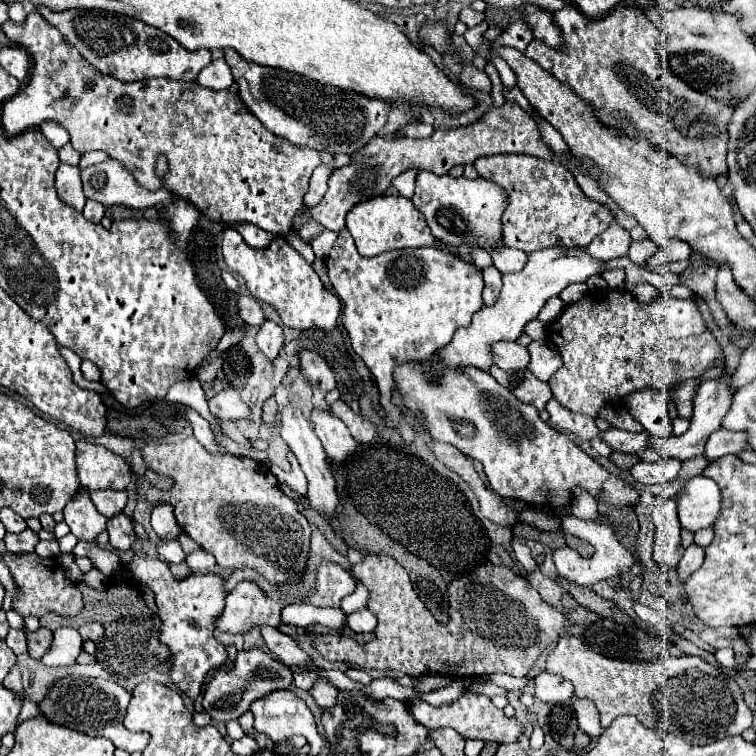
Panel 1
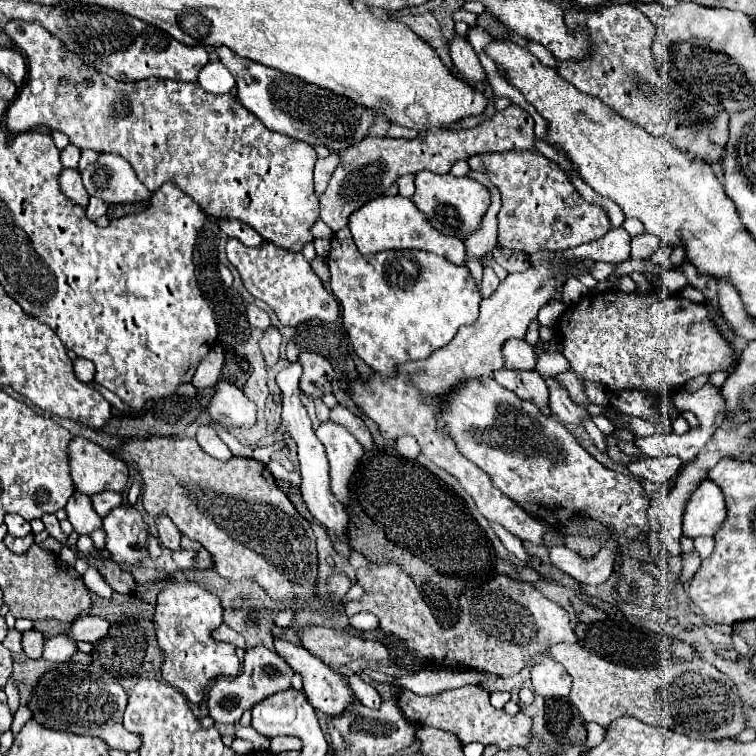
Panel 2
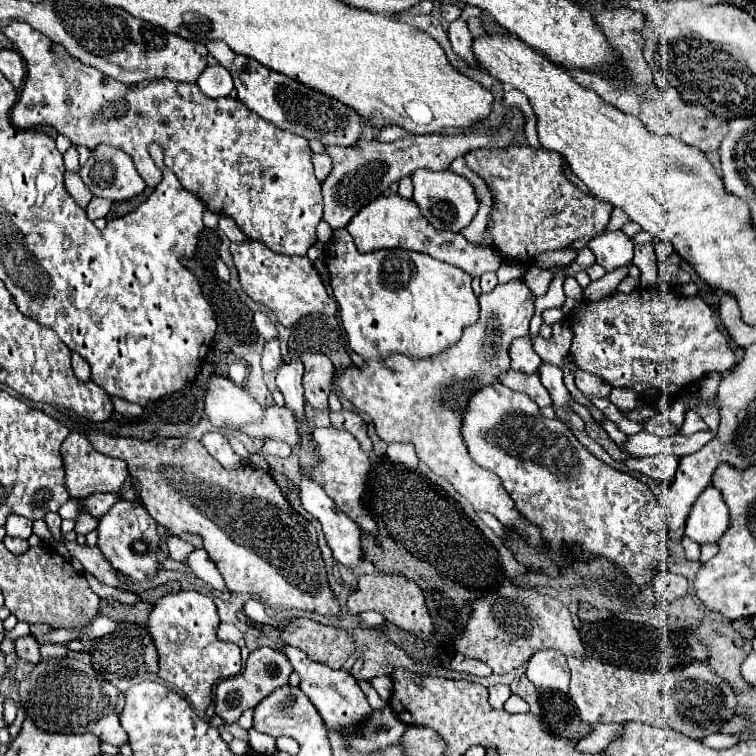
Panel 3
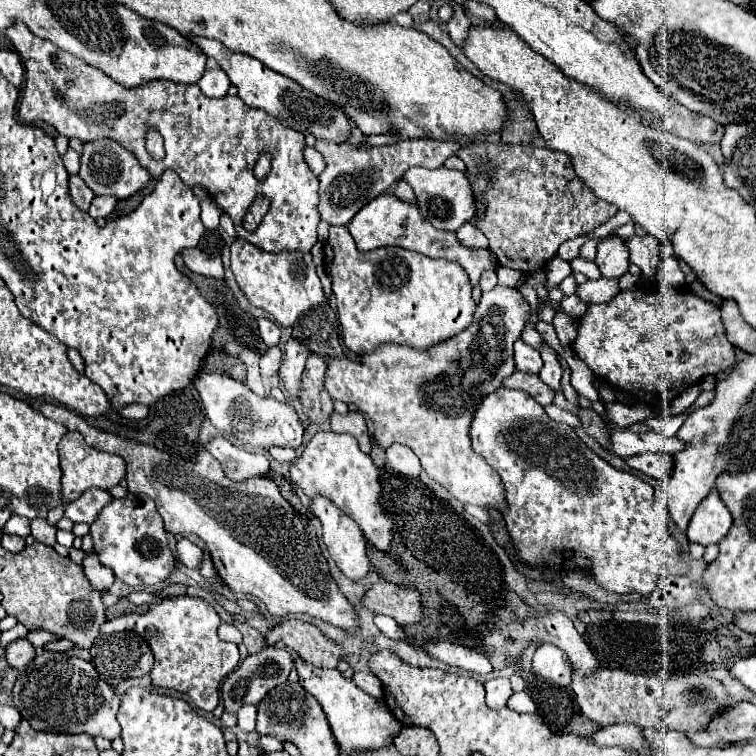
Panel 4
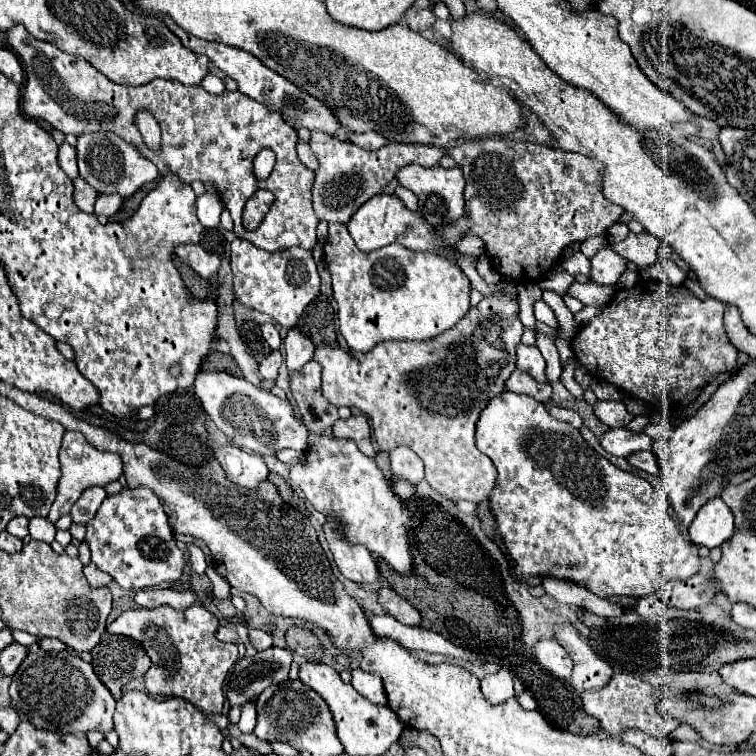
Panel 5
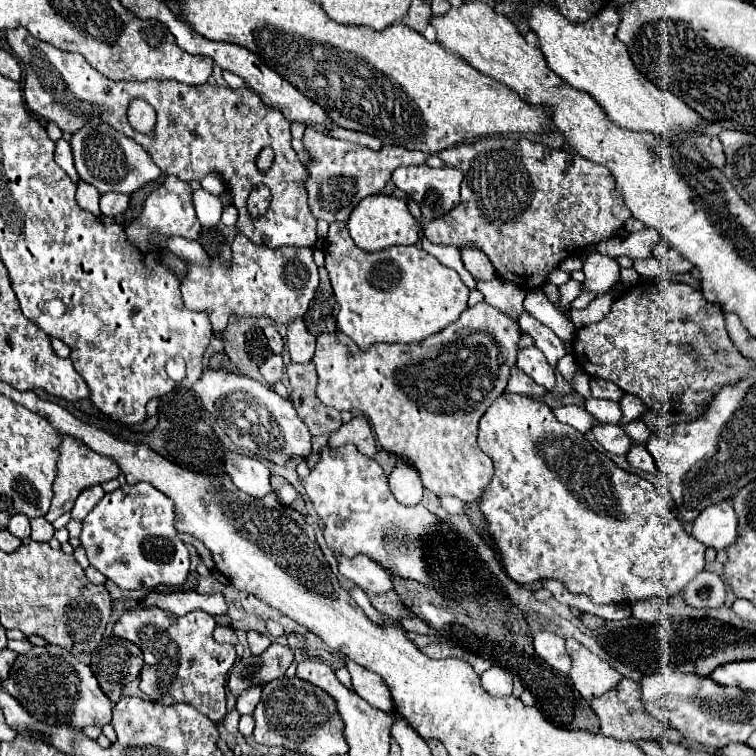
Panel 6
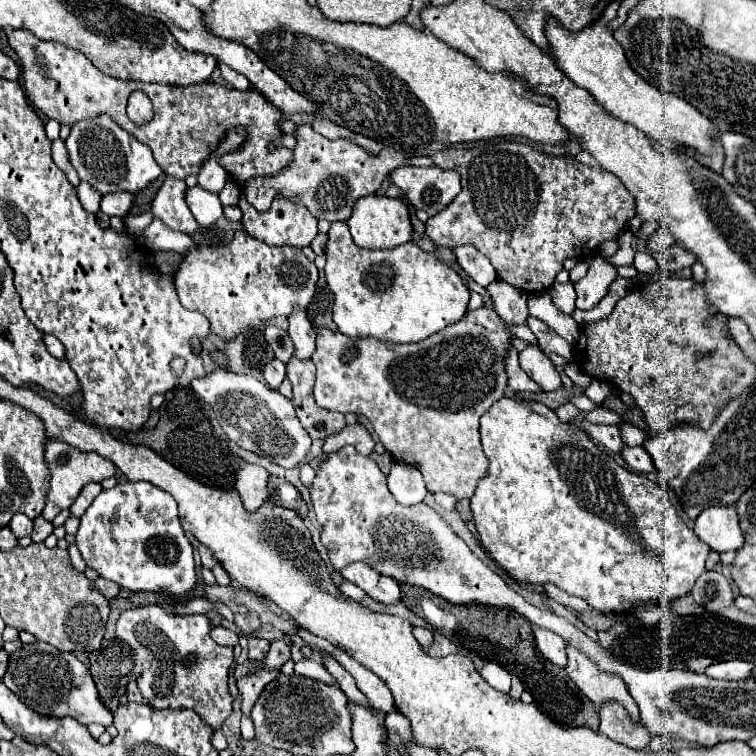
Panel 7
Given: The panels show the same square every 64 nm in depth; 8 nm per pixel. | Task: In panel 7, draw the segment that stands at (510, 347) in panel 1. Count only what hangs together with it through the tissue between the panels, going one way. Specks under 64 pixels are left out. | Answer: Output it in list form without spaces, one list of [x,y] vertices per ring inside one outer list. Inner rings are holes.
[[[528,346],[520,352],[520,366],[526,370],[526,374],[542,386],[542,390],[552,392],[562,386],[560,374],[556,372],[554,364],[550,358],[538,348],[538,346]]]

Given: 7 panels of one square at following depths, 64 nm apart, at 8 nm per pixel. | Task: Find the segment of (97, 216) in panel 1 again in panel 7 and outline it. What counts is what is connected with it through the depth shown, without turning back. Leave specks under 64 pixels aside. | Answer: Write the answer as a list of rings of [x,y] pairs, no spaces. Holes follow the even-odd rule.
[[[114,192],[108,196],[102,196],[102,212],[108,216],[126,216],[132,206],[132,194],[130,192]]]

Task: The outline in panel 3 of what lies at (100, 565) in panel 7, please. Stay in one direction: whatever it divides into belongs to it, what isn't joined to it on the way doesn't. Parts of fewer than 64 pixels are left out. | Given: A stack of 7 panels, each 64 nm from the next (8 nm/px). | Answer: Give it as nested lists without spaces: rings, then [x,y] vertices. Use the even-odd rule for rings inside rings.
[[[138,500],[116,502],[108,510],[108,514],[104,514],[98,520],[98,534],[100,534],[98,548],[120,574],[128,576],[130,580],[148,580],[156,574],[158,570],[156,548],[160,548],[160,538],[156,534],[156,522],[152,516],[148,516],[142,502]]]

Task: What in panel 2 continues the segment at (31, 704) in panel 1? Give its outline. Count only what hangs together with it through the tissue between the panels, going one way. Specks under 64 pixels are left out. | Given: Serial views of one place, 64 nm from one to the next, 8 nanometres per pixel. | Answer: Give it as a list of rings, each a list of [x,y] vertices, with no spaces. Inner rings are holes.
[[[20,704],[20,708],[14,714],[14,724],[12,724],[12,734],[18,734],[18,730],[22,728],[22,724],[26,724],[32,718],[32,712],[28,710],[26,704]]]

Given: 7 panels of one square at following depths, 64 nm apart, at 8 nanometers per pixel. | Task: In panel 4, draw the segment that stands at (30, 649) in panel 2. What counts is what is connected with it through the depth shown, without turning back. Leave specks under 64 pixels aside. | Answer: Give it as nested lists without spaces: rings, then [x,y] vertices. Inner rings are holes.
[[[18,638],[6,646],[6,660],[12,668],[22,670],[28,662],[32,662],[32,656],[36,656],[36,648],[26,638]]]

